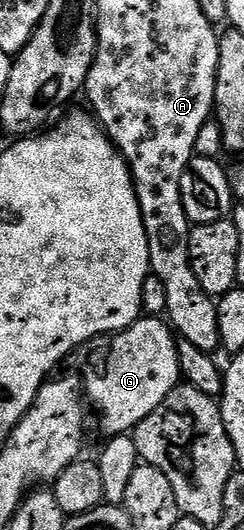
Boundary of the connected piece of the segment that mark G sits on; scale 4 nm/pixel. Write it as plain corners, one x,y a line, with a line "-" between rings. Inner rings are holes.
144,315
130,327
117,333
108,333
105,337
95,337
73,352
71,364
80,368
78,373
82,378
82,388
91,408
93,405
100,412
100,425
105,429
105,434
131,434
142,423
142,419
154,412
164,402
166,395
170,395
181,384
176,338
177,334
167,320

